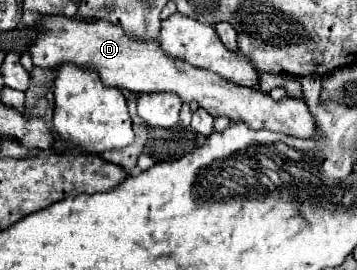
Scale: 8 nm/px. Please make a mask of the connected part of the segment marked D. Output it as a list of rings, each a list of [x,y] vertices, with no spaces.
[[[47,16],[39,22],[39,34],[37,34],[37,40],[29,48],[29,54],[33,58],[33,64],[39,66],[39,68],[51,68],[53,70],[63,62],[73,62],[77,66],[85,66],[85,64],[93,66],[101,74],[101,80],[105,84],[117,86],[117,88],[123,88],[123,90],[131,90],[131,92],[177,92],[183,102],[197,102],[199,108],[207,110],[215,118],[225,116],[231,122],[245,122],[251,128],[267,128],[267,130],[273,130],[273,132],[299,136],[299,138],[311,138],[313,134],[317,134],[317,126],[313,126],[313,116],[309,114],[309,108],[305,106],[303,100],[297,100],[297,98],[273,100],[269,94],[265,94],[257,88],[237,86],[235,82],[225,80],[211,70],[197,68],[197,66],[191,66],[189,62],[167,56],[157,40],[135,38],[135,36],[127,34],[119,24],[113,24],[113,22],[105,22],[105,20],[91,22],[91,20],[73,20],[73,18],[67,18],[67,16]]]

